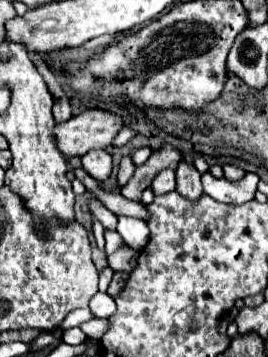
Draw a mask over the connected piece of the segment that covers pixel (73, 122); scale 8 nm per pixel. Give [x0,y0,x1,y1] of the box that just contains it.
[54,108,122,156]

